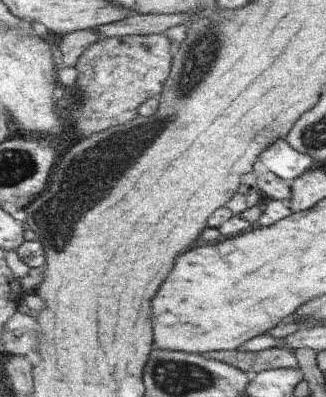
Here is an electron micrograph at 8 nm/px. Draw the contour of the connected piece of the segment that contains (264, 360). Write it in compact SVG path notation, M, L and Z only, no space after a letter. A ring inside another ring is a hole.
M276 348L262 349L260 351L207 351L199 353L202 357L212 358L216 361L227 362L249 374L267 369L296 368L296 358L290 350Z

